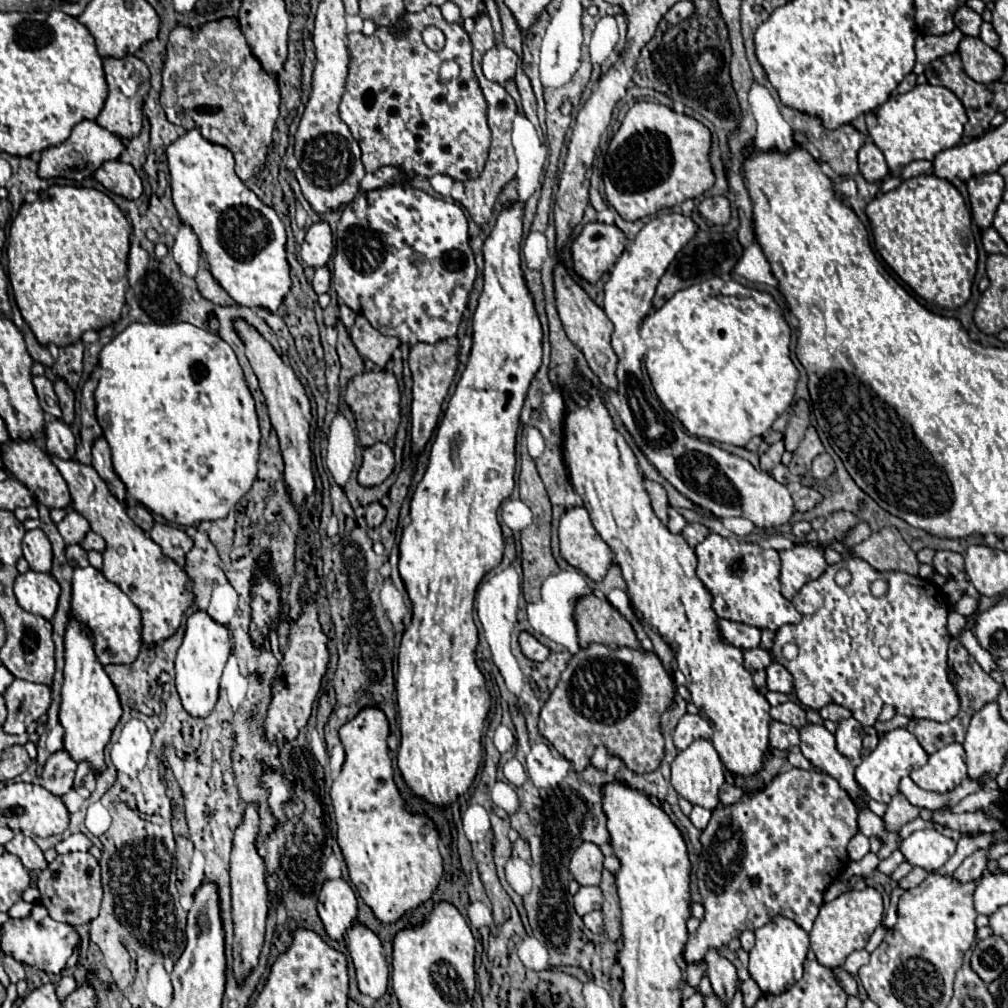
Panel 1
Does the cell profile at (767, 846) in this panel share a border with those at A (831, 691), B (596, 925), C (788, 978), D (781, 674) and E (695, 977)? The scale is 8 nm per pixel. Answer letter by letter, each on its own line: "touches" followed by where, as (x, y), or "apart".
A: apart
B: apart
C: touches (784, 917)
D: apart
E: touches (694, 961)

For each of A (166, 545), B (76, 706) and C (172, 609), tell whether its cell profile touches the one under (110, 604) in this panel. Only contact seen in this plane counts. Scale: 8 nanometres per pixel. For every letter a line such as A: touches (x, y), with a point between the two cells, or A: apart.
A: apart
B: touches (92, 635)
C: touches (130, 601)

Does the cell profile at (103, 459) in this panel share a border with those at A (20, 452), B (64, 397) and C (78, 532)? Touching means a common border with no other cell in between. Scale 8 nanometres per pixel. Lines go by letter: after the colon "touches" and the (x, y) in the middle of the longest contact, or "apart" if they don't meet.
A: apart
B: apart
C: apart

